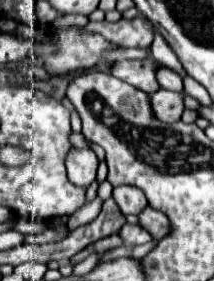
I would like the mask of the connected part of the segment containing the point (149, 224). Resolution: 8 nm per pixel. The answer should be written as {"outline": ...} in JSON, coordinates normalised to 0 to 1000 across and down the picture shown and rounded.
{"outline":[[[687,733],[659,762],[650,762],[650,804],[668,804],[715,847],[752,854],[790,833],[799,819],[799,797],[780,783],[780,769],[743,747],[715,747],[706,733]]]}

